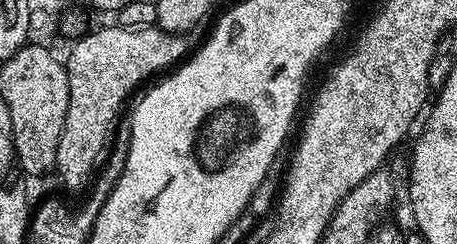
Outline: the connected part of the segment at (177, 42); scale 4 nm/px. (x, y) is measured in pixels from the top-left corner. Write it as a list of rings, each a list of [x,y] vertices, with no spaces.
[[[112,25],[89,32],[72,45],[71,52],[65,55],[69,113],[65,113],[65,129],[61,129],[61,145],[57,145],[55,162],[57,175],[69,190],[82,192],[92,182],[115,139],[123,102],[138,83],[146,84],[150,75],[158,76],[174,68],[188,54],[185,40],[183,35],[163,31],[157,25],[140,31]]]

